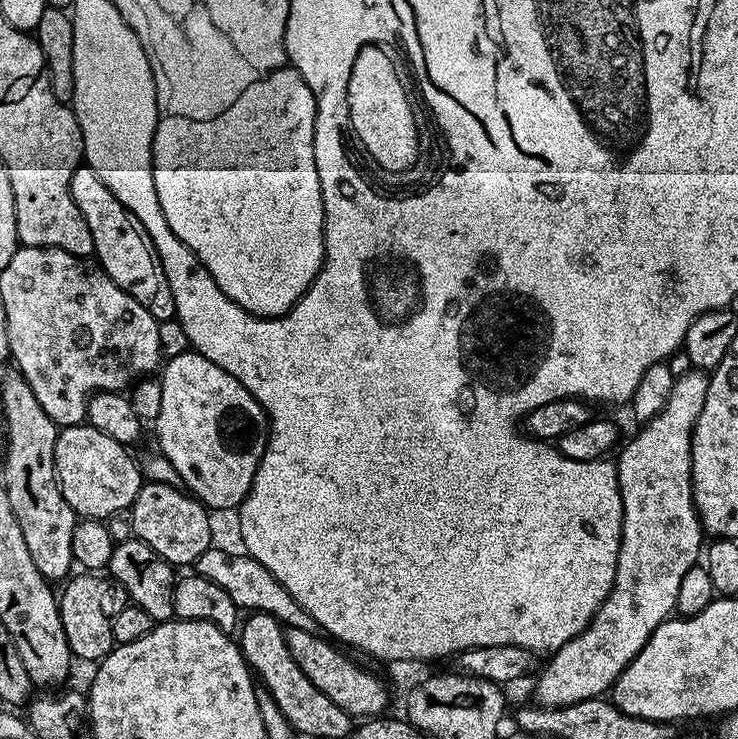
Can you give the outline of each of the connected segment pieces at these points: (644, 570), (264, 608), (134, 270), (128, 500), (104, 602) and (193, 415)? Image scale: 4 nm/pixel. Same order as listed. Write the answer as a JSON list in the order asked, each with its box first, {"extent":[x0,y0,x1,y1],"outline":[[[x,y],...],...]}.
[{"extent":[535,370,708,708],"outline":[[[693,370],[681,377],[676,378],[674,382],[674,390],[670,390],[670,399],[667,400],[666,406],[662,406],[662,414],[658,414],[654,419],[647,421],[643,425],[644,428],[624,449],[621,447],[620,461],[615,461],[614,470],[618,474],[618,482],[620,483],[620,511],[622,513],[622,523],[620,525],[620,549],[618,550],[618,558],[614,562],[614,571],[612,573],[612,588],[610,594],[605,596],[602,606],[597,608],[594,618],[588,621],[588,625],[584,627],[570,642],[566,642],[566,646],[562,646],[556,652],[551,653],[548,665],[539,673],[540,681],[536,684],[535,699],[539,701],[545,708],[561,708],[562,706],[570,706],[574,702],[582,702],[583,700],[594,700],[603,697],[605,693],[611,689],[616,683],[616,679],[623,674],[626,666],[638,653],[642,650],[642,646],[646,646],[646,642],[654,634],[654,630],[658,630],[658,626],[664,620],[669,619],[673,615],[676,599],[678,598],[678,585],[682,582],[682,578],[686,575],[686,570],[697,567],[698,561],[702,556],[702,545],[706,540],[704,528],[700,525],[700,516],[696,513],[696,503],[692,497],[692,435],[694,434],[694,426],[698,422],[698,414],[702,414],[702,406],[706,406],[706,390],[708,389],[708,376],[703,371]]]},{"extent":[194,546,322,633],"outline":[[[213,546],[196,559],[194,572],[195,575],[202,578],[210,578],[210,582],[214,582],[214,586],[222,586],[222,590],[226,590],[226,594],[230,594],[237,609],[244,611],[245,608],[245,613],[266,612],[279,624],[284,625],[285,629],[297,628],[315,633],[321,631],[322,625],[314,622],[314,618],[310,618],[310,614],[306,614],[306,610],[302,606],[298,606],[298,602],[294,602],[294,594],[290,594],[290,590],[286,590],[286,586],[282,582],[278,582],[278,578],[274,574],[270,574],[270,570],[266,566],[262,566],[262,562],[255,560],[251,554],[245,554],[240,550],[227,552],[224,548]]]},{"extent":[70,166,166,309],"outline":[[[81,166],[74,170],[70,178],[70,194],[74,198],[74,206],[78,206],[82,218],[86,218],[86,226],[90,226],[90,238],[94,238],[95,263],[100,265],[114,286],[126,290],[126,294],[130,294],[130,298],[137,300],[142,307],[151,309],[160,291],[165,291],[166,281],[156,253],[140,225],[132,219],[126,206],[122,206],[122,202],[110,194],[110,186],[98,178],[93,168]]]},{"extent":[54,422,142,521],"outline":[[[85,422],[83,424],[70,424],[61,427],[56,434],[56,445],[54,446],[54,462],[56,463],[56,480],[60,483],[60,489],[62,494],[66,498],[66,502],[70,502],[70,506],[76,511],[77,517],[91,518],[93,520],[103,521],[104,516],[116,516],[119,512],[127,513],[131,509],[134,498],[138,498],[140,493],[140,485],[142,483],[142,477],[140,475],[140,466],[135,455],[131,456],[129,449],[123,444],[114,442],[114,438],[106,438],[106,434],[102,434],[102,430],[94,430],[91,424]]]},{"extent":[58,575,129,662],"outline":[[[73,575],[63,585],[63,587],[65,586],[64,593],[61,591],[58,596],[62,630],[66,630],[66,642],[77,661],[93,660],[93,662],[99,662],[111,654],[116,644],[114,618],[118,618],[124,605],[129,603],[128,592],[121,584],[117,584],[107,575],[80,575],[84,576]]]},{"extent":[154,350,270,510],"outline":[[[195,350],[187,351],[178,353],[169,364],[167,361],[158,376],[162,386],[162,406],[154,412],[156,440],[160,443],[157,445],[159,451],[170,458],[174,470],[182,474],[184,488],[205,508],[236,510],[242,501],[249,499],[248,491],[254,482],[258,462],[262,462],[262,454],[268,448],[270,421],[254,394],[250,394],[250,390],[246,390],[246,386],[242,386],[234,374],[226,374],[222,366],[214,366],[210,358]]]}]

